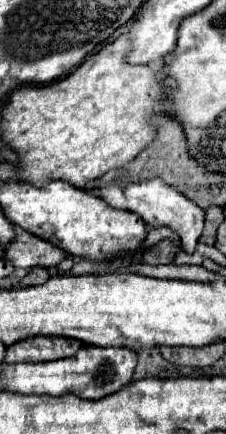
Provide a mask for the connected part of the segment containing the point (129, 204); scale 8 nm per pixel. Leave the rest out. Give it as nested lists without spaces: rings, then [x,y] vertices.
[[[149,179],[149,181],[141,181],[141,183],[131,183],[131,185],[111,183],[111,185],[103,187],[103,189],[95,189],[95,193],[115,209],[125,209],[125,211],[137,213],[147,225],[151,225],[155,229],[169,227],[173,233],[179,235],[179,239],[183,243],[183,249],[187,253],[195,251],[197,239],[203,233],[205,211],[201,207],[197,207],[191,199],[183,197],[179,191],[175,191],[173,187],[163,183],[161,179]]]

